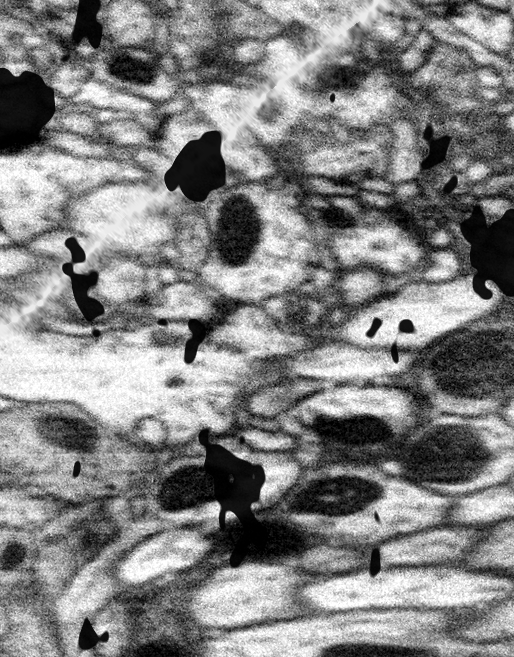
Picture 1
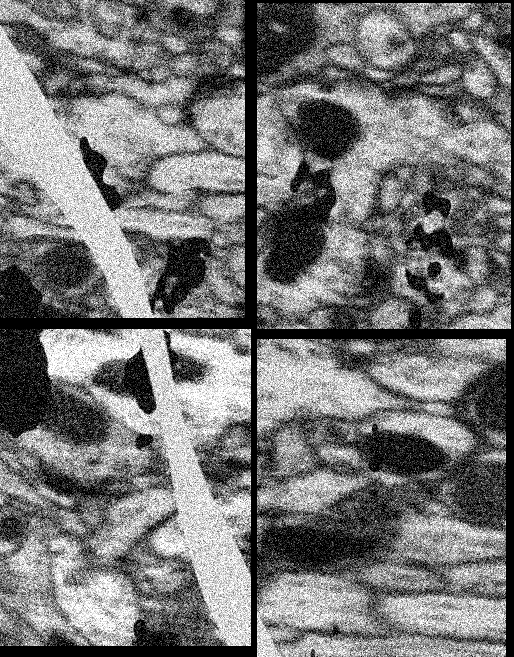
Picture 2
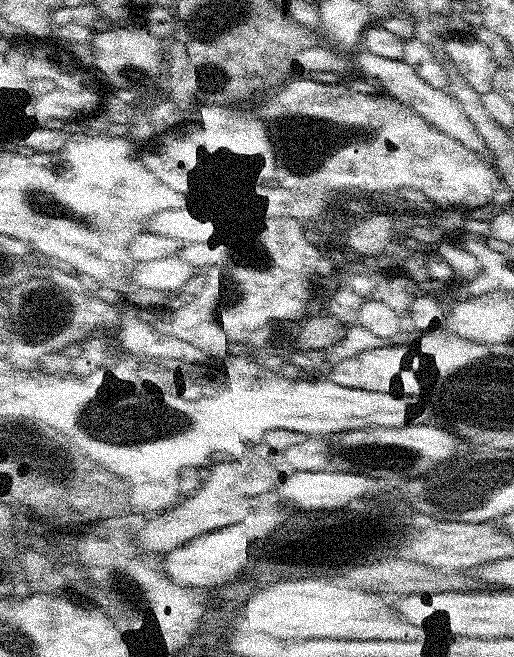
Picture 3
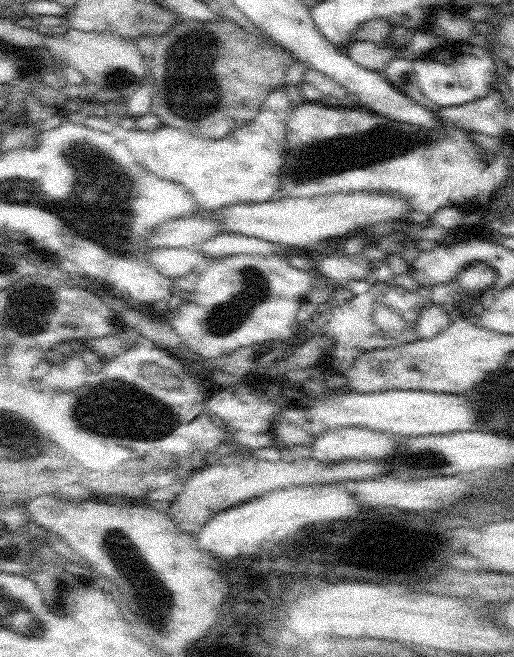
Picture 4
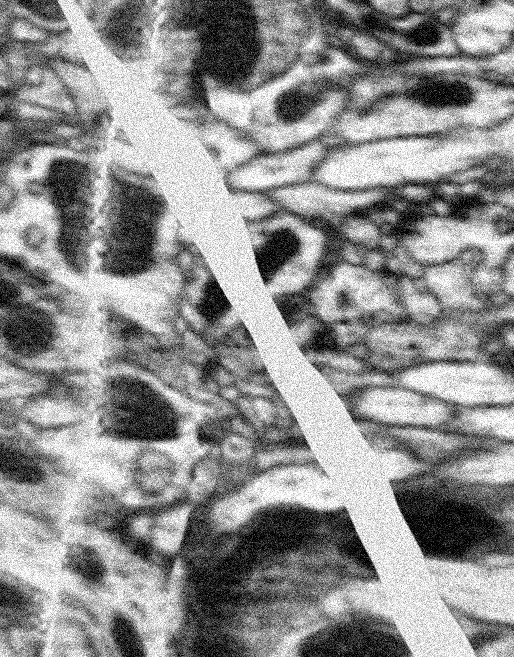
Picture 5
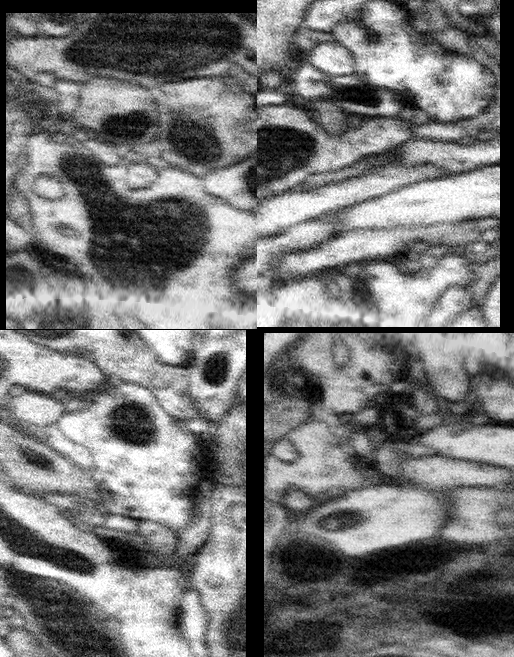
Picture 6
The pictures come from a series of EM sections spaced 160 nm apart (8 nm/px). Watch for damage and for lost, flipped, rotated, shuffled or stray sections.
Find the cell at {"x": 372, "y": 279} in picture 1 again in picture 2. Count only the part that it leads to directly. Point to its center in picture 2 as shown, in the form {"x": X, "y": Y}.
{"x": 397, "y": 315}

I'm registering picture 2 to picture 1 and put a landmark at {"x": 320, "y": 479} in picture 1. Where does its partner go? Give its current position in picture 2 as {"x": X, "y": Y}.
{"x": 350, "y": 497}

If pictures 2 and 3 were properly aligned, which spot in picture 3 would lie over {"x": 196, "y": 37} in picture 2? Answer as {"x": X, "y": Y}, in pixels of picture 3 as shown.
{"x": 161, "y": 87}

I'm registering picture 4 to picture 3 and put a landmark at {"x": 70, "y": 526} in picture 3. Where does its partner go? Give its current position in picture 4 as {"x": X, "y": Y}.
{"x": 78, "y": 507}

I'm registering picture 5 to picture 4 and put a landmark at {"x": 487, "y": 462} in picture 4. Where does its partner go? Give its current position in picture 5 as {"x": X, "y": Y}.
{"x": 495, "y": 432}

